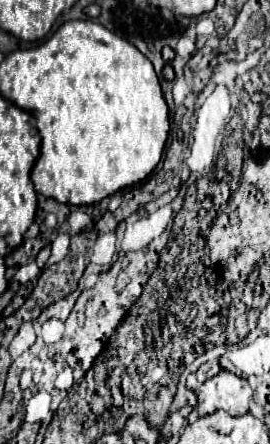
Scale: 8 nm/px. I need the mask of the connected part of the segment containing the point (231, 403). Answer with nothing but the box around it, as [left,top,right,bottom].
[196,370,252,416]

